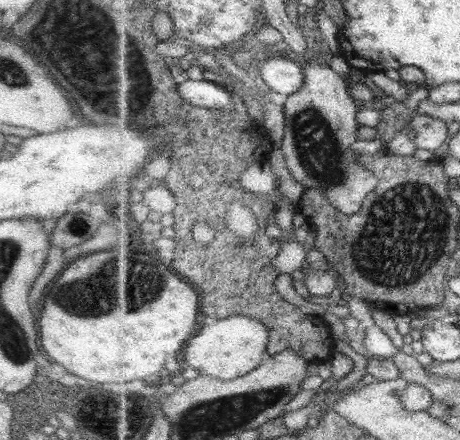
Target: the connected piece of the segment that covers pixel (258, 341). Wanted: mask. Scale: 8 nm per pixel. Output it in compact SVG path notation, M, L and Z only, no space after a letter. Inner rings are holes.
M235 315L200 328L198 336L188 342L186 358L203 375L223 381L242 378L257 370L270 354L272 334L263 321L247 315Z

